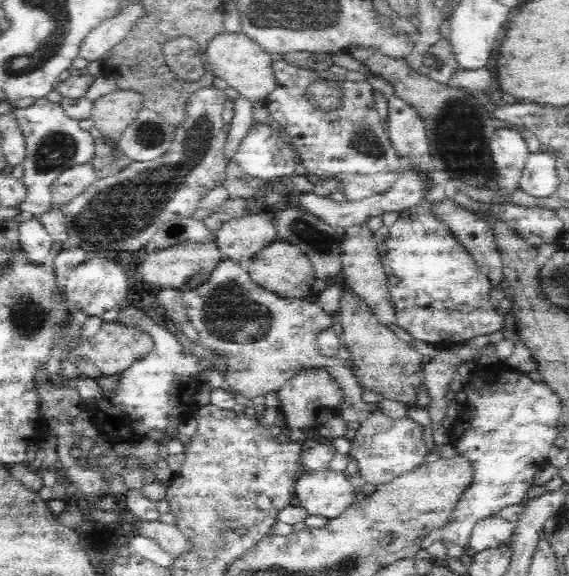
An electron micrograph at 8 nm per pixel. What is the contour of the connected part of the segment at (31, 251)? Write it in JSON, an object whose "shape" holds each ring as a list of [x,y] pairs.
{"shape":[[[33,217],[20,221],[18,230],[20,238],[17,246],[21,250],[25,250],[25,254],[27,254],[29,260],[43,263],[51,249],[53,241],[52,237],[47,233],[45,226],[41,223],[41,220]]]}

